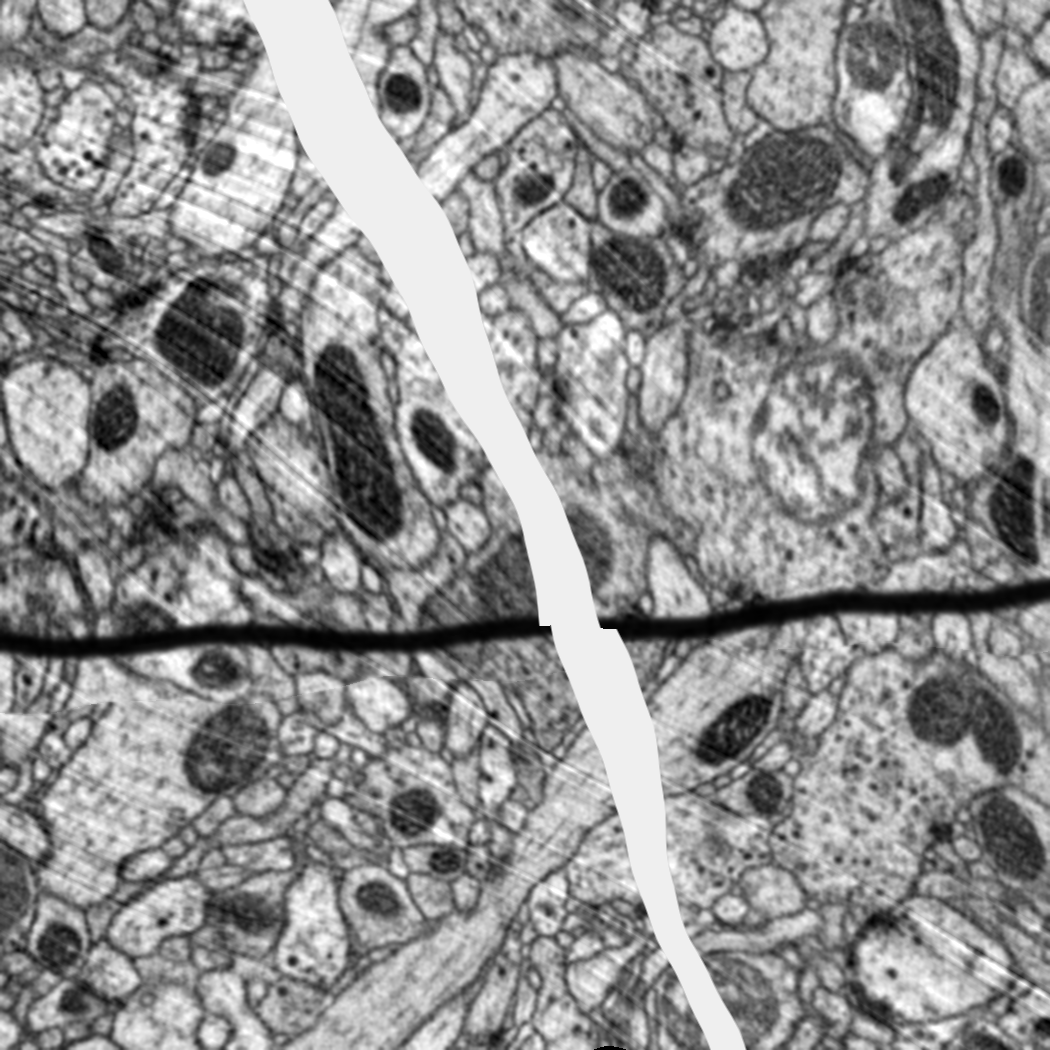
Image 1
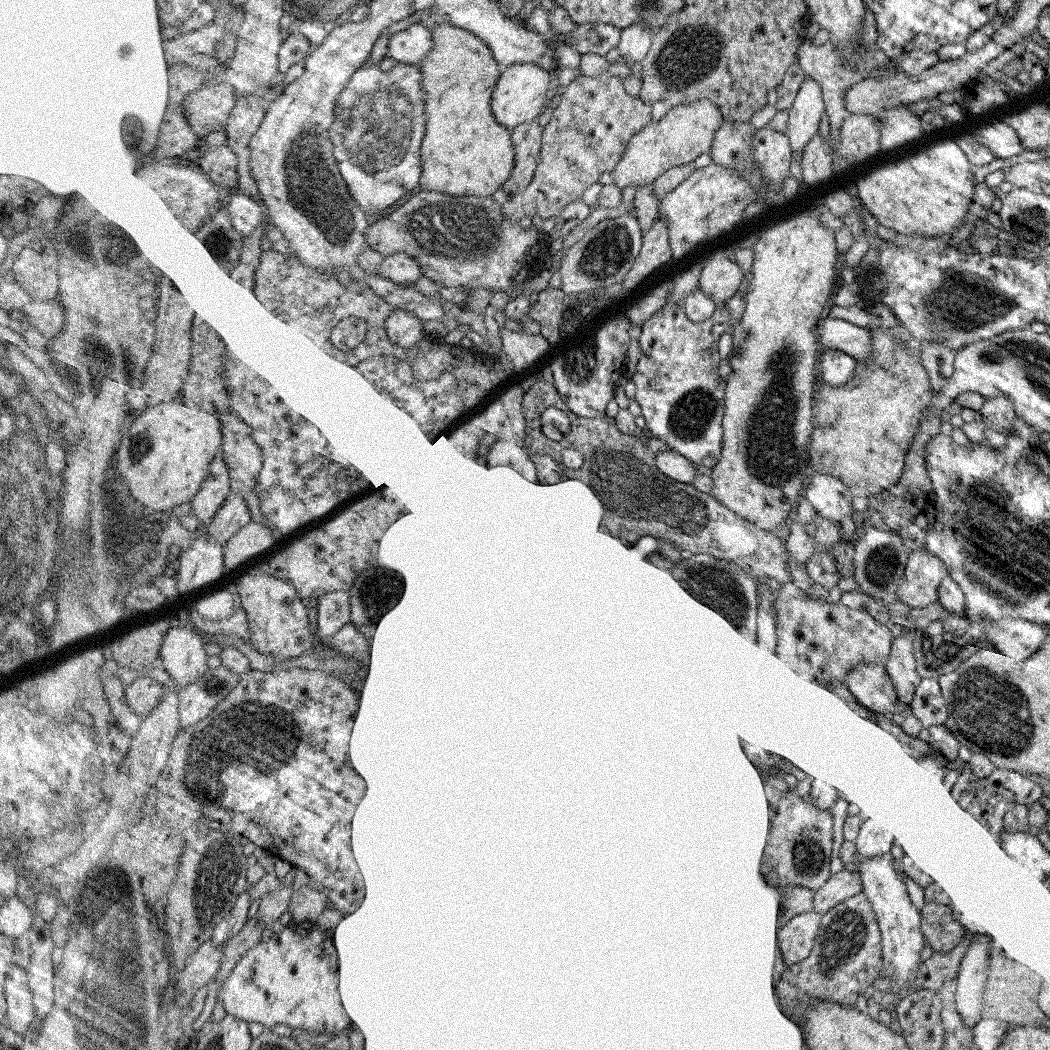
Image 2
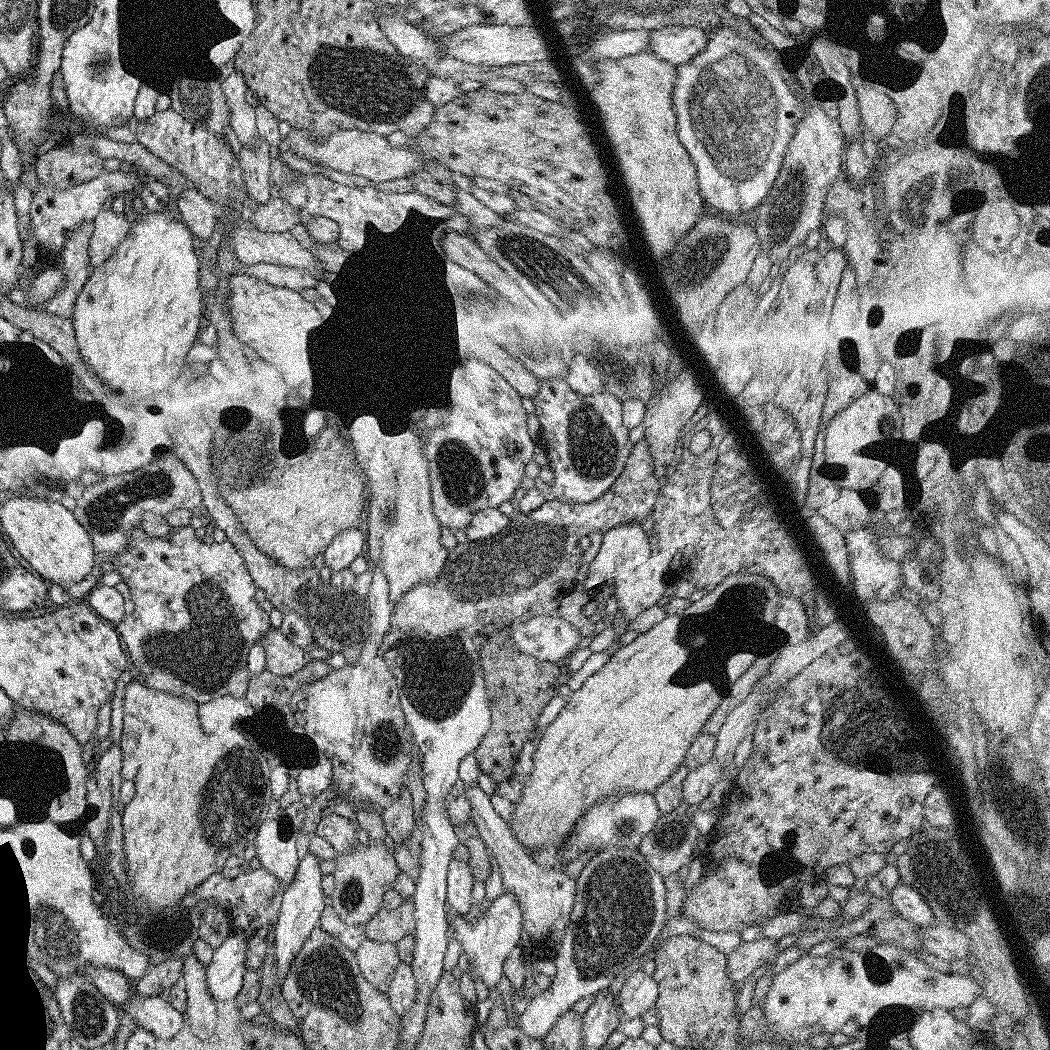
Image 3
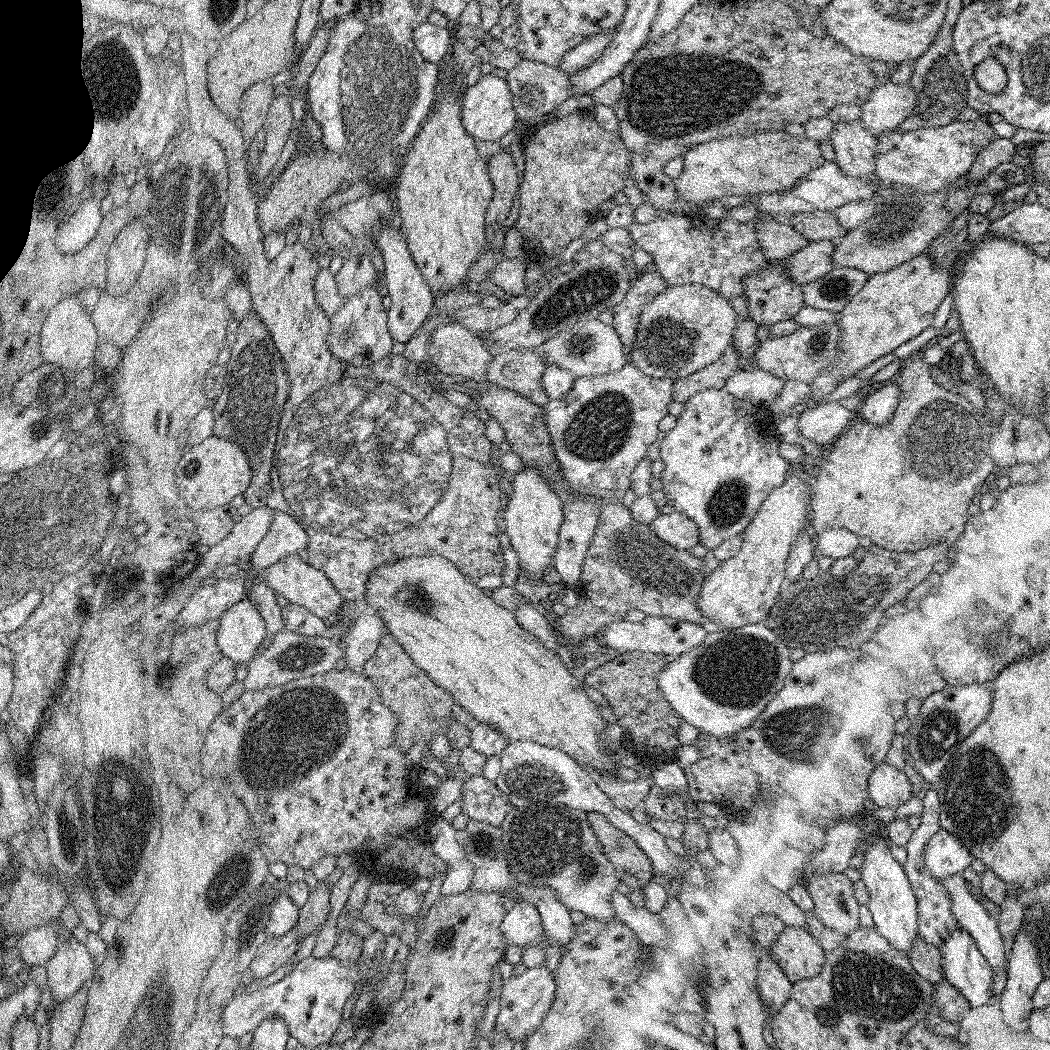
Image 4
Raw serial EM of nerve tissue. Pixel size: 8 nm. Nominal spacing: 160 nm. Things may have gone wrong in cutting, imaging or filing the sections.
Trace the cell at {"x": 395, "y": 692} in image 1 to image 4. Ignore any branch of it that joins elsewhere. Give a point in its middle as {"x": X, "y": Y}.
{"x": 888, "y": 787}

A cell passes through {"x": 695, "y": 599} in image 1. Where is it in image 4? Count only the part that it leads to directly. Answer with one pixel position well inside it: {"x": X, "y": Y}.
{"x": 530, "y": 523}

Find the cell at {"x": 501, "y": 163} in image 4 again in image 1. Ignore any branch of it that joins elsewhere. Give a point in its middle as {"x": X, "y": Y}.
{"x": 736, "y": 86}

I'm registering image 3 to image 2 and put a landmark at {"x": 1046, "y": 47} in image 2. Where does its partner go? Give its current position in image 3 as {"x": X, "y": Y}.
{"x": 15, "y": 124}

